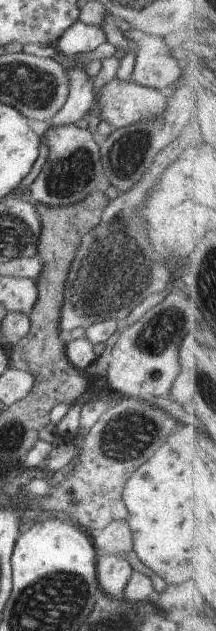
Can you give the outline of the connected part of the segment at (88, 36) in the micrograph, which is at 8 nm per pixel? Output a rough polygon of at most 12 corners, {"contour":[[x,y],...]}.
{"contour":[[78,20],[54,48],[62,56],[90,52],[104,41],[98,27]]}

